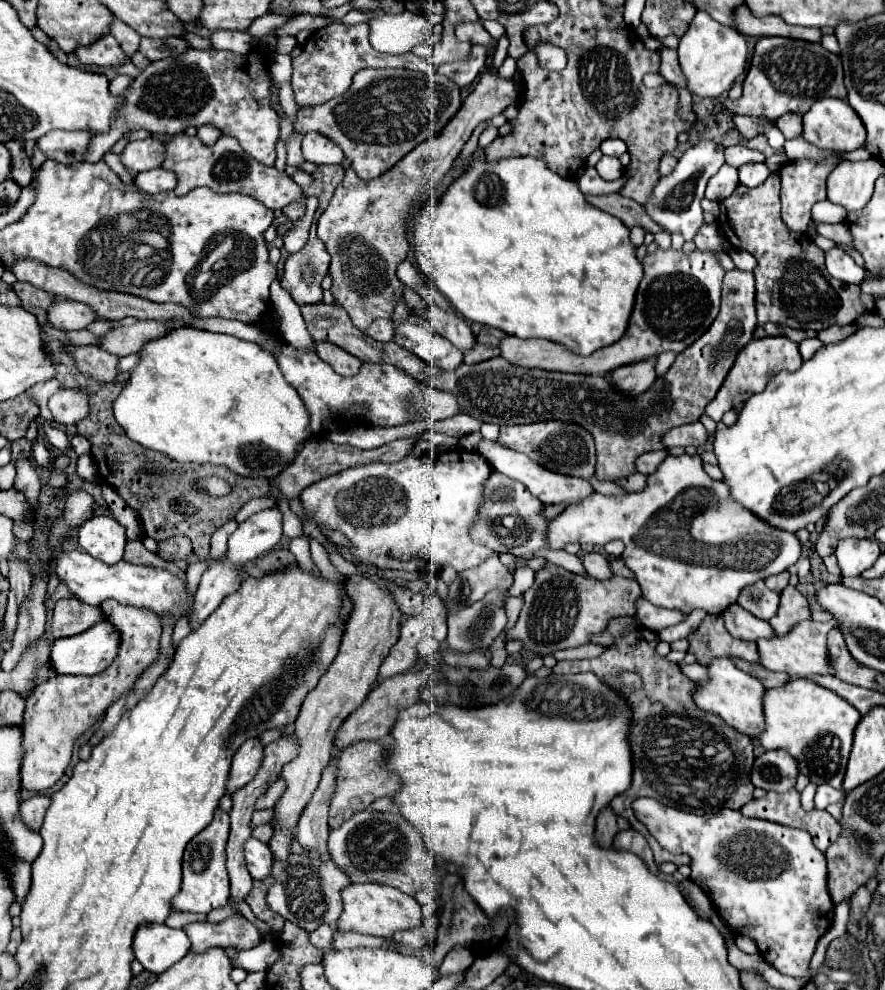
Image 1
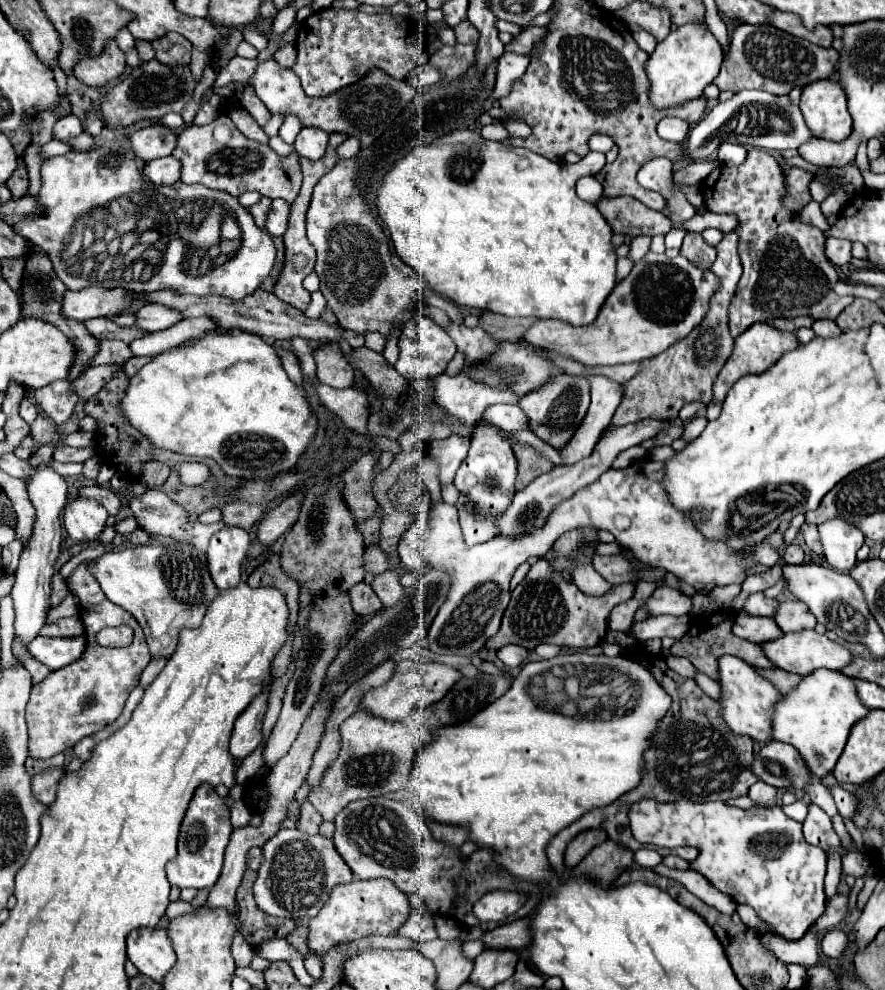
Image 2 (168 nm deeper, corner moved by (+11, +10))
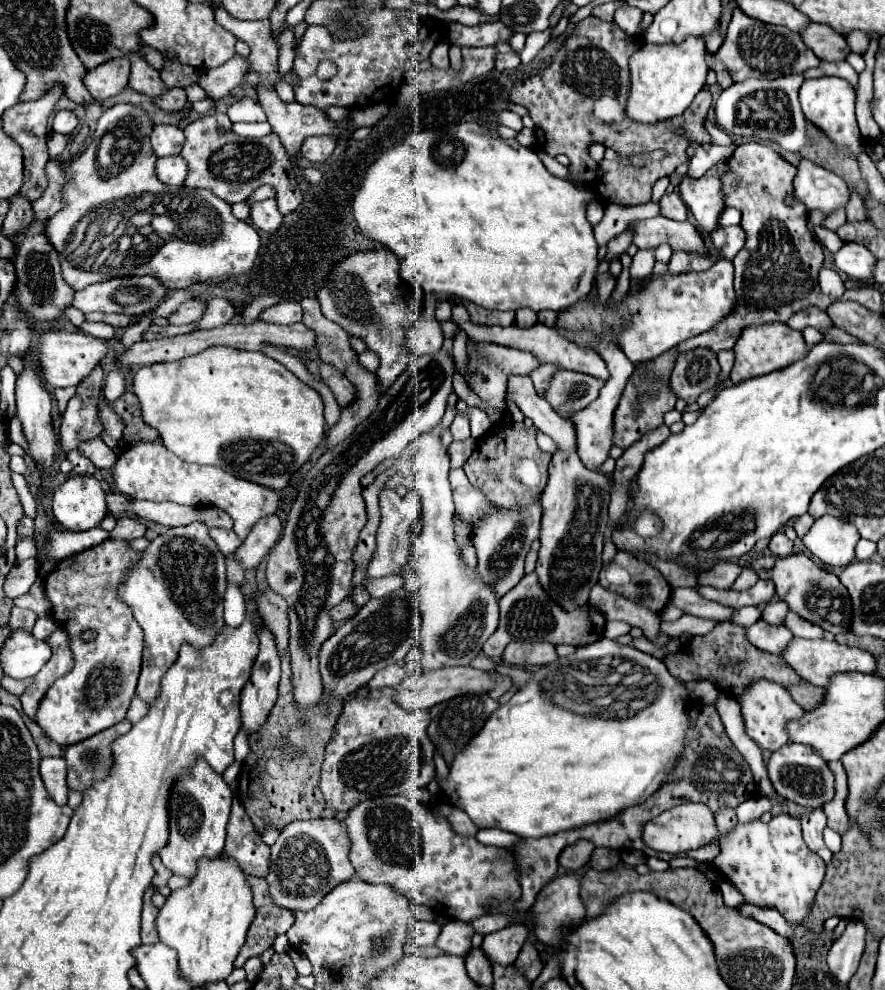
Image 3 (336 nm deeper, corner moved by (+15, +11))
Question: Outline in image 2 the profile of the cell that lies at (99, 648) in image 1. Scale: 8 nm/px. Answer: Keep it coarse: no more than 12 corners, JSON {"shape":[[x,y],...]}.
{"shape":[[46,638],[30,642],[28,652],[50,670],[76,662],[86,638]]}

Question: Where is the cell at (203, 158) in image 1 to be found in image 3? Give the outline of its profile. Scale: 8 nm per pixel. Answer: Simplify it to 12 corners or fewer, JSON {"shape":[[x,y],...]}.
{"shape":[[224,113],[184,129],[188,187],[234,205],[260,185],[282,215],[302,193],[276,133],[240,137]]}

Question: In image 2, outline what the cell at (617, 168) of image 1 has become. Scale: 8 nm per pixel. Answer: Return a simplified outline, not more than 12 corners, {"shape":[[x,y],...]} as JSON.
{"shape":[[456,130],[384,176],[440,296],[590,326],[612,226],[558,164]]}

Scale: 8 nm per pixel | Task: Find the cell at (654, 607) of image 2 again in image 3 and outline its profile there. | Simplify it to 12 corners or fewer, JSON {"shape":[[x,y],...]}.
{"shape":[[696,589],[672,591],[668,605],[718,623],[730,621],[732,607],[700,597]]}

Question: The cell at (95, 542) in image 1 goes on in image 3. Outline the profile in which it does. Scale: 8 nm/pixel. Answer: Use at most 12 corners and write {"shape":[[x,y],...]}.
{"shape":[[94,475],[54,489],[52,511],[68,531],[98,527],[106,491]]}

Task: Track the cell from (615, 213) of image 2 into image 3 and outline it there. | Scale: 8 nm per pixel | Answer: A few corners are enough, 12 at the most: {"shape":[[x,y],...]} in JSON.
{"shape":[[658,215],[636,223],[634,245],[710,253],[698,229]]}

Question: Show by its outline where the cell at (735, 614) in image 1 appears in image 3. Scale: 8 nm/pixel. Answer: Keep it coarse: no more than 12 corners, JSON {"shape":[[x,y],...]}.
{"shape":[[758,619],[748,639],[758,649],[780,655],[794,639],[784,625]]}

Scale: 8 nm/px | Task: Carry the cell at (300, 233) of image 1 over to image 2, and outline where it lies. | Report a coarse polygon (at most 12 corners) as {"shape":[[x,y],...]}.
{"shape":[[274,200],[266,220],[270,236],[288,230],[290,202]]}

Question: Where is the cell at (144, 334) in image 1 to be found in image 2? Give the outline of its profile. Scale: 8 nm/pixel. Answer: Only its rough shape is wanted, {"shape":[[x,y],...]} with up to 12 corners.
{"shape":[[144,304],[134,326],[156,332],[180,322],[182,316],[166,306]]}

